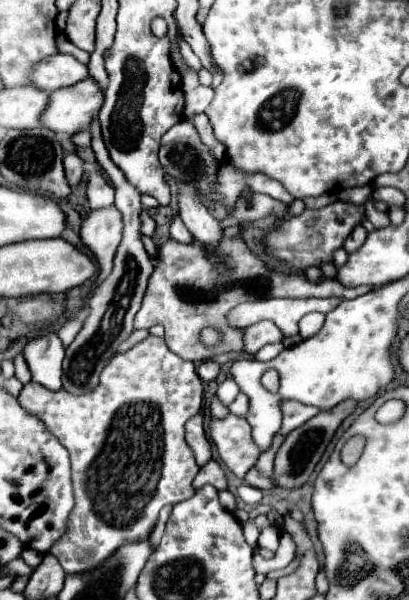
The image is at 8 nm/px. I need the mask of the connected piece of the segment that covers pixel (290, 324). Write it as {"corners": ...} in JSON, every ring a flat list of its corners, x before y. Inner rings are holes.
{"corners":[[268,298,238,304,228,314,228,324,232,328,246,328,262,320,272,320,284,336,296,336,298,334,298,322,308,312,330,312,340,304,338,298,326,298,326,300,300,300,300,298]]}

